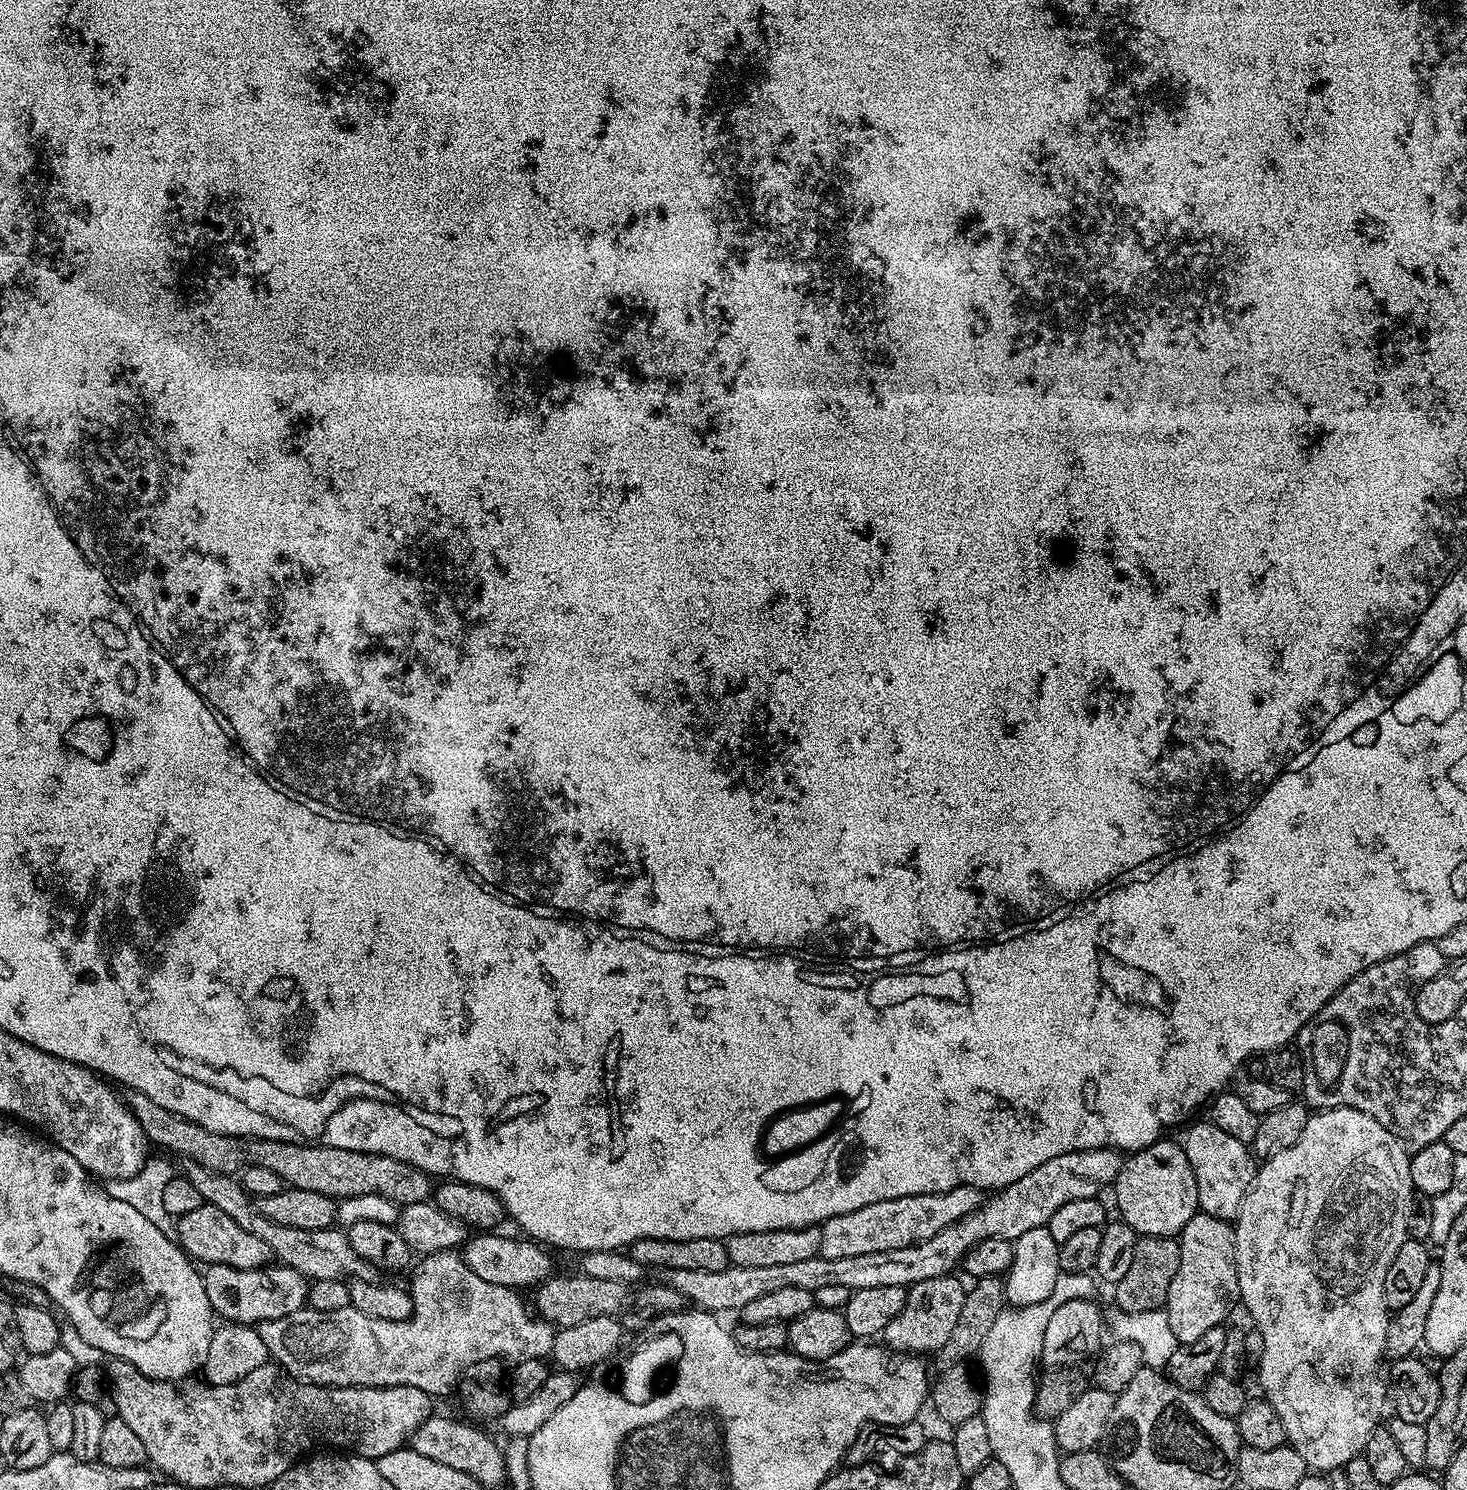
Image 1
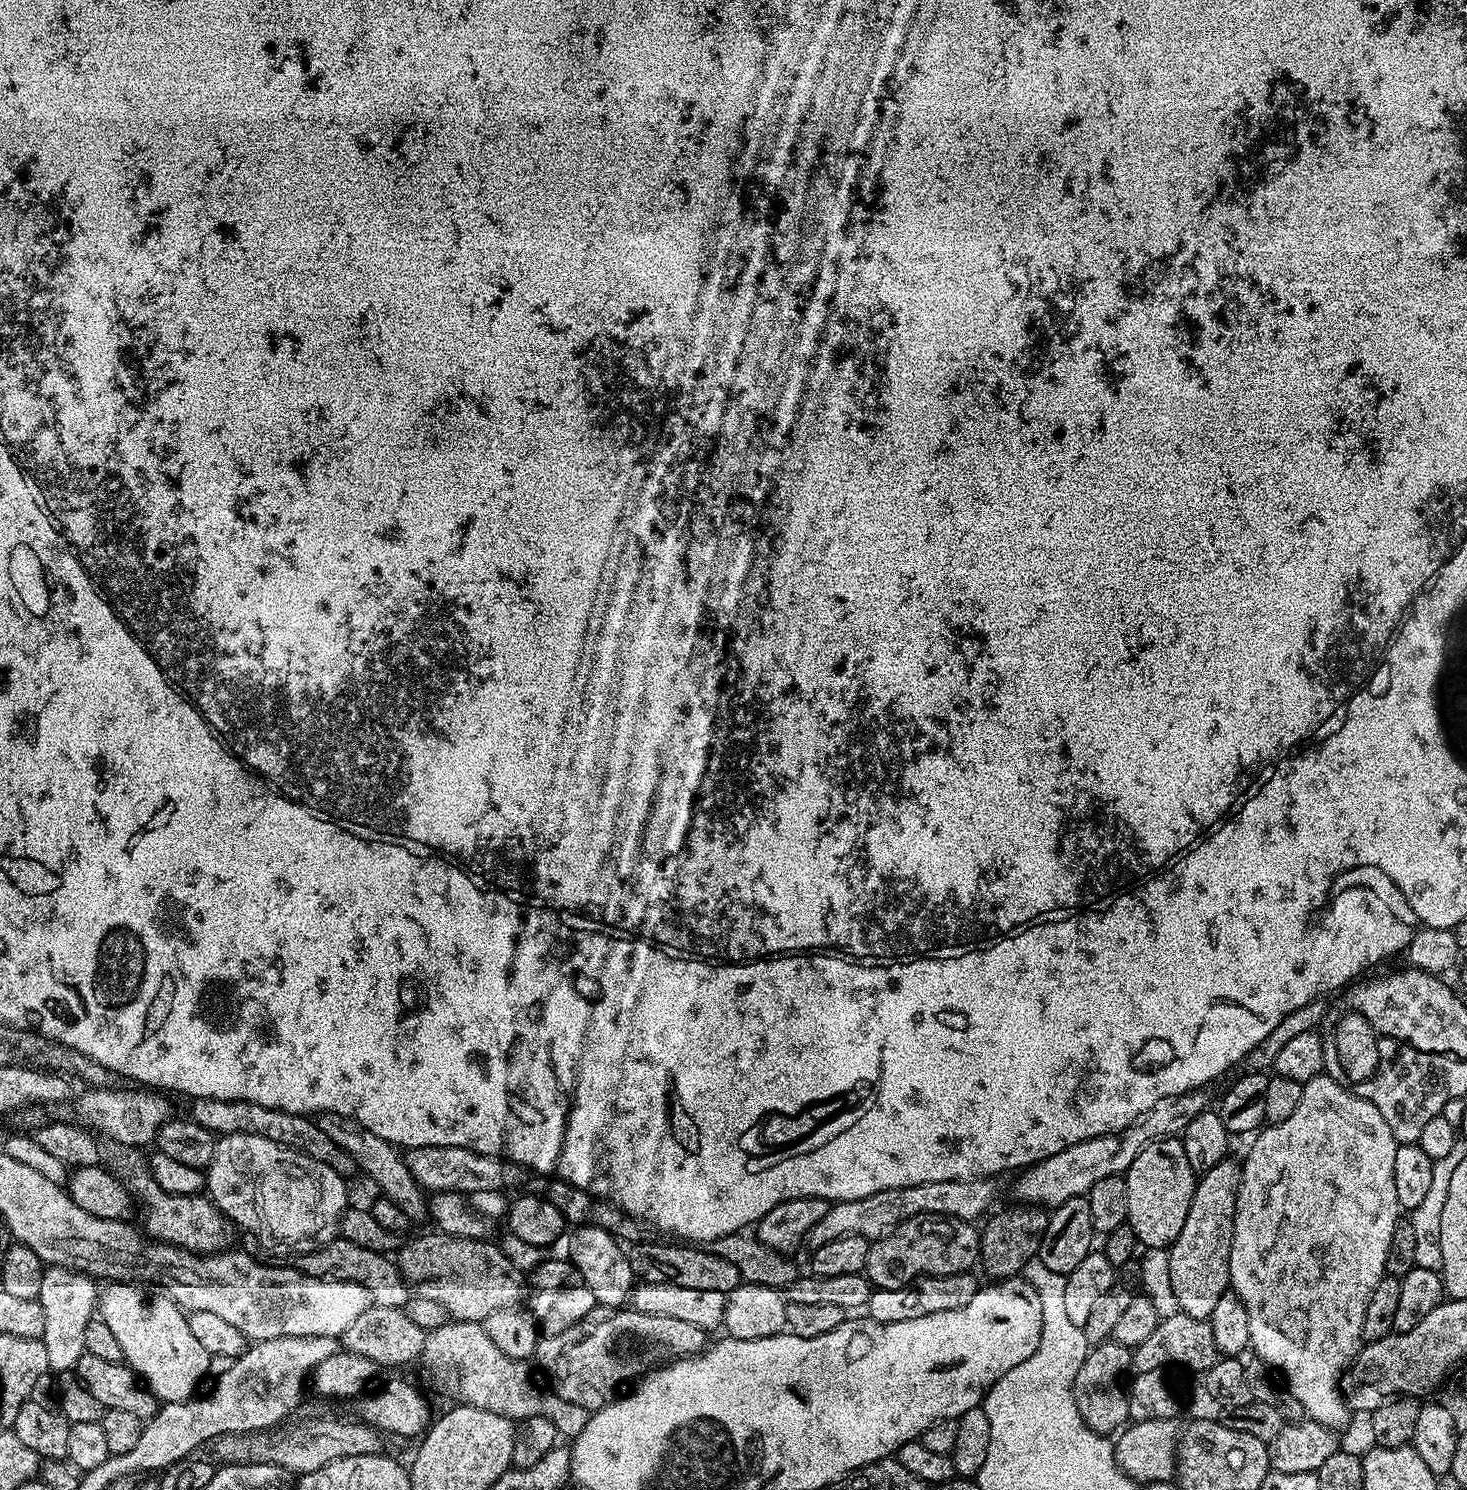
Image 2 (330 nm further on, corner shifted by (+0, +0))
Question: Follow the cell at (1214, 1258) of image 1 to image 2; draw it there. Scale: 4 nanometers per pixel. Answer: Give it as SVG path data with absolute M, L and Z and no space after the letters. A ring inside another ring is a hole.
M1229 1158L1210 1166L1197 1179L1194 1198L1190 1202L1190 1214L1182 1225L1182 1234L1168 1248L1170 1258L1170 1282L1178 1297L1180 1312L1194 1319L1207 1320L1214 1311L1218 1298L1229 1291L1230 1242L1232 1241L1232 1216L1240 1193L1241 1165Z

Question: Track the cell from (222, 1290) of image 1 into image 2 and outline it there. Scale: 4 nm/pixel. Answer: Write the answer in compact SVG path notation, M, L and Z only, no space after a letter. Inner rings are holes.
M343 1238L331 1240L323 1245L320 1251L310 1252L299 1257L298 1267L308 1276L319 1276L325 1280L348 1280L352 1284L362 1286L378 1307L403 1308L410 1297L408 1283L401 1275L399 1267L392 1264L387 1255L374 1250L366 1250L366 1246L358 1246Z

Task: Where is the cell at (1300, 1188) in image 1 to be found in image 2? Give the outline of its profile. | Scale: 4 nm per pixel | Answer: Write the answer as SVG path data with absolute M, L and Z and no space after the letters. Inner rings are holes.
M1327 1074L1316 1076L1304 1085L1302 1099L1294 1109L1294 1114L1286 1118L1286 1122L1268 1124L1256 1138L1248 1157L1242 1160L1240 1193L1236 1212L1232 1216L1228 1283L1231 1291L1236 1292L1246 1306L1246 1315L1250 1318L1251 1351L1256 1351L1256 1356L1262 1363L1269 1364L1274 1371L1284 1375L1284 1380L1288 1383L1287 1395L1294 1397L1311 1419L1327 1428L1343 1430L1348 1424L1350 1409L1340 1394L1340 1378L1361 1350L1362 1322L1366 1318L1366 1306L1370 1306L1370 1294L1374 1294L1374 1286L1378 1286L1378 1282L1386 1274L1386 1250L1390 1250L1390 1237L1394 1234L1394 1226L1402 1218L1398 1194L1394 1191L1394 1154L1398 1145L1390 1126L1386 1126L1386 1118L1378 1114L1378 1106L1358 1098L1349 1088L1343 1088Z

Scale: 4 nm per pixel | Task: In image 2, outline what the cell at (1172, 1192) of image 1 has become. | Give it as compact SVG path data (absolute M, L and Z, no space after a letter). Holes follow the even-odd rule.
M1183 1139L1155 1140L1134 1158L1124 1176L1128 1225L1134 1230L1137 1241L1144 1248L1168 1248L1182 1234L1186 1214L1190 1214L1190 1202L1198 1179L1186 1159Z

